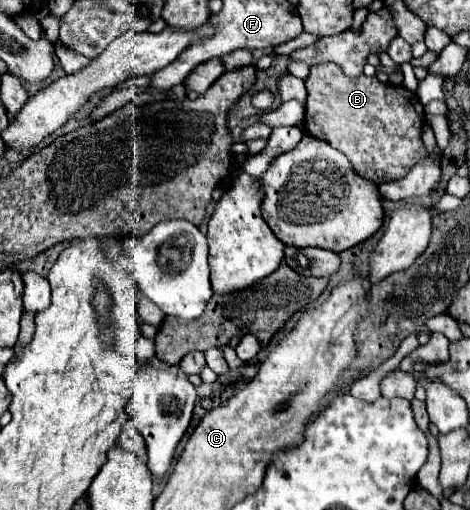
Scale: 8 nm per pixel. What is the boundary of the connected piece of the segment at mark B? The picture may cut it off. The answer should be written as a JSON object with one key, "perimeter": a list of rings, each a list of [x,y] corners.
{"perimeter":[[[332,63],[310,69],[306,91],[304,133],[324,139],[334,149],[346,153],[360,177],[376,183],[400,179],[426,155],[422,143],[424,107],[412,91],[380,83],[376,77],[344,77],[344,71]]]}

